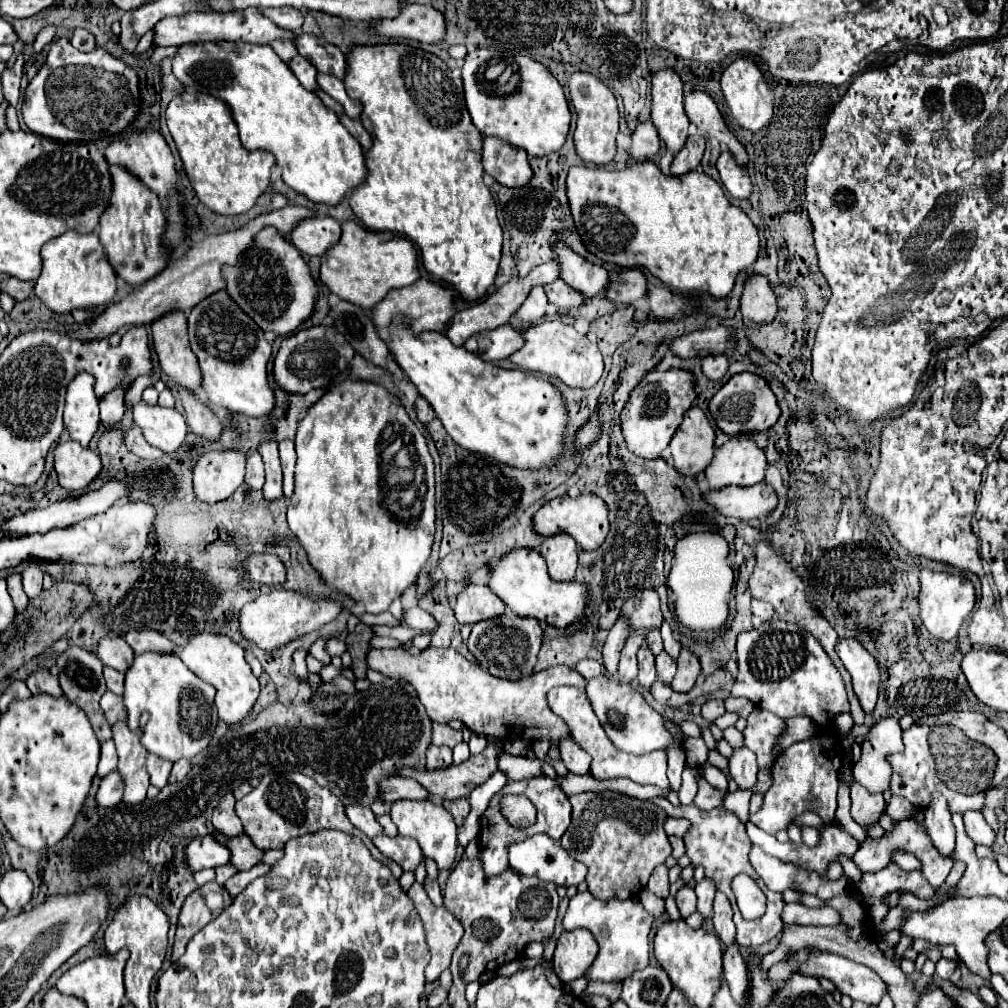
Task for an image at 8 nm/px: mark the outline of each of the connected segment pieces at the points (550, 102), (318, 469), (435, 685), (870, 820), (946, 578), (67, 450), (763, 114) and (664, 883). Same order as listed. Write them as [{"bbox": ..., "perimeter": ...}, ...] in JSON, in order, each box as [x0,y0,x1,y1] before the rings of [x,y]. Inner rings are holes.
[{"bbox":[462,49,570,157],"perimeter":[[[476,49],[466,55],[466,63],[462,67],[462,83],[464,83],[464,97],[472,123],[480,129],[482,135],[492,135],[504,139],[514,147],[522,147],[530,157],[550,155],[566,143],[566,135],[570,127],[568,103],[560,83],[542,63],[520,53],[498,51],[498,49]]]},{"bbox":[288,379,434,615],"perimeter":[[[344,379],[340,383],[332,383],[324,391],[324,395],[310,407],[308,415],[298,423],[298,433],[296,433],[294,443],[296,443],[298,463],[296,463],[296,489],[290,499],[290,505],[288,505],[290,531],[296,535],[296,539],[300,541],[302,549],[308,555],[310,565],[320,573],[320,579],[324,581],[326,587],[330,587],[330,591],[342,593],[342,595],[350,597],[354,603],[362,603],[364,609],[372,615],[388,611],[390,603],[396,597],[400,597],[410,585],[416,585],[418,575],[424,569],[424,565],[430,557],[430,551],[432,551],[432,543],[434,543],[434,463],[428,453],[426,439],[422,437],[418,427],[412,423],[412,419],[404,411],[398,397],[394,397],[392,393],[388,393],[384,387],[380,387],[376,383]],[[388,445],[402,447],[402,449],[398,453],[394,453],[392,459],[386,459],[386,455],[382,455],[384,451],[370,449],[370,447],[388,447]]]},{"bbox":[368,647,590,775],"perimeter":[[[428,647],[418,655],[412,655],[406,649],[372,649],[368,651],[368,667],[380,671],[388,677],[406,679],[412,683],[424,703],[428,715],[436,723],[448,723],[452,719],[462,721],[470,731],[476,735],[490,735],[490,729],[506,729],[508,741],[528,741],[534,743],[538,739],[548,739],[550,749],[548,757],[554,761],[562,761],[574,775],[588,775],[590,755],[566,739],[570,735],[568,725],[558,717],[552,715],[546,693],[556,685],[574,685],[578,689],[586,689],[586,679],[566,665],[548,667],[544,671],[526,675],[520,681],[500,679],[484,671],[480,665],[462,657],[456,649],[434,649]],[[564,739],[564,743],[560,743]]]},{"bbox":[850,783,886,833],"perimeter":[[[858,783],[850,789],[852,797],[852,817],[868,833],[868,829],[880,823],[880,817],[886,813],[886,801],[882,795],[868,795]]]},{"bbox":[918,569,976,643],"perimeter":[[[922,569],[920,571],[920,595],[918,595],[918,603],[920,603],[920,619],[924,623],[924,627],[940,641],[948,643],[958,635],[958,629],[962,625],[962,621],[970,615],[974,603],[976,603],[976,595],[974,595],[974,587],[968,579],[960,577],[960,575],[948,575],[948,573],[934,573],[930,569]]]},{"bbox":[54,439,102,491],"perimeter":[[[72,439],[58,443],[54,453],[58,481],[60,487],[64,487],[66,491],[82,491],[102,471],[100,457]]]},{"bbox":[720,59,774,131],"perimeter":[[[736,59],[728,65],[720,77],[720,87],[734,119],[750,131],[760,131],[770,123],[773,115],[774,94],[760,69],[748,59]]]},{"bbox":[648,865,670,899],"perimeter":[[[658,865],[654,869],[654,873],[650,875],[650,881],[648,881],[648,891],[652,891],[654,895],[666,899],[668,897],[668,889],[670,889],[670,883],[668,883],[668,867],[666,865]]]}]

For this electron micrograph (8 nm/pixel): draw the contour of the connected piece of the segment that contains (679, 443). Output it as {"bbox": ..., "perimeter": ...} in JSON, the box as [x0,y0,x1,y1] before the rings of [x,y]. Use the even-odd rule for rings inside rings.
{"bbox":[670,407,714,475],"perimeter":[[[692,407],[670,441],[672,465],[682,475],[702,473],[714,455],[714,429],[702,409]]]}

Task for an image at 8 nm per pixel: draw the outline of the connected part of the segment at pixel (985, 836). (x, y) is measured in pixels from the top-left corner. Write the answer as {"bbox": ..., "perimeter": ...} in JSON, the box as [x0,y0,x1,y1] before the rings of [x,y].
{"bbox":[963,811,996,847],"perimeter":[[[966,811],[963,814],[966,835],[976,843],[976,845],[986,845],[992,847],[996,841],[996,833],[990,829],[990,825],[984,821],[984,816],[980,811]]]}

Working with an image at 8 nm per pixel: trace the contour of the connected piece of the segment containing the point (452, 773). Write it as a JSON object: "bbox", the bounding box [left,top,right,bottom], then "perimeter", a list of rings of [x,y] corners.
{"bbox":[400,743,502,801],"perimeter":[[[490,743],[480,755],[472,755],[460,765],[446,767],[446,771],[400,771],[400,775],[414,777],[434,797],[456,801],[468,797],[474,787],[482,785],[498,769],[500,753],[502,749]]]}

